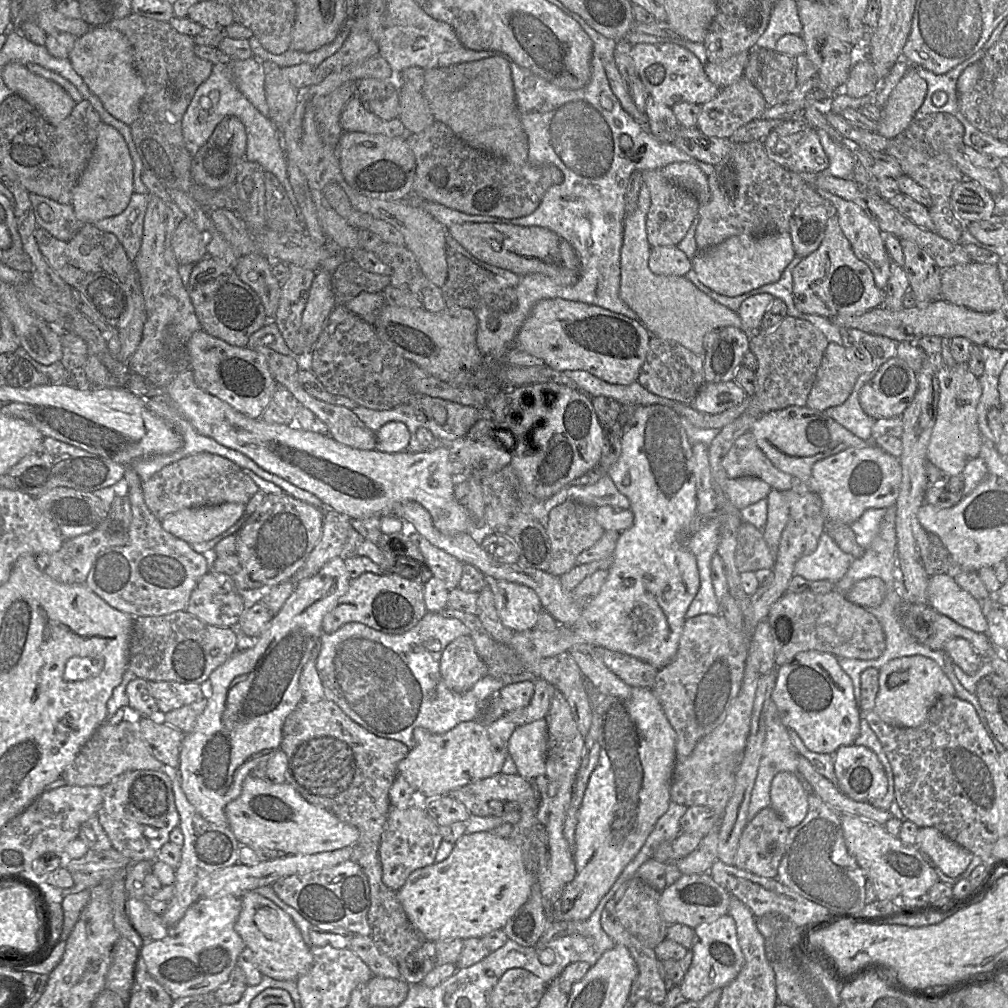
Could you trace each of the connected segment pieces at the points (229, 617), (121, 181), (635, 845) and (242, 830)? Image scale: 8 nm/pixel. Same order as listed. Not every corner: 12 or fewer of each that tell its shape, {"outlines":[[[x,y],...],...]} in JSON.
{"outlines":[[[209,569],[186,611],[237,627],[246,605],[229,575]],[[101,123],[73,189],[83,223],[121,214],[134,192],[123,136]],[[652,689],[594,690],[599,744],[556,920],[588,919],[668,810]],[[248,775],[225,806],[241,846],[316,854],[359,830]]]}

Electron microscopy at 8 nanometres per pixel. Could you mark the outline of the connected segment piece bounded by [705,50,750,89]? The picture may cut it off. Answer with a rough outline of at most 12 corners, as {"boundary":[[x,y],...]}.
{"boundary":[[747,50],[708,62],[707,77],[720,89],[743,76]]}

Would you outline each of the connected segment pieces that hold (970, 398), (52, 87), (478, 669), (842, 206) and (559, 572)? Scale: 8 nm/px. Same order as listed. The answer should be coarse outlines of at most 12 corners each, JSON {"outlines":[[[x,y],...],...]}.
{"outlines":[[[965,363],[940,367],[927,461],[953,477],[979,456],[981,387]],[[8,63],[2,78],[52,124],[75,105],[61,86]],[[471,636],[444,649],[440,671],[464,693],[488,673]],[[817,191],[835,207],[859,260],[884,290],[892,263],[884,233],[859,205]],[[574,501],[545,523],[548,573],[561,577],[605,533],[595,508]]]}

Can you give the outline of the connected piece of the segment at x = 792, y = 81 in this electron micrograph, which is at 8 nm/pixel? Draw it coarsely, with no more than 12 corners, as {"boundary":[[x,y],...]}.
{"boundary":[[760,51],[757,87],[768,106],[797,85],[795,58]]}

